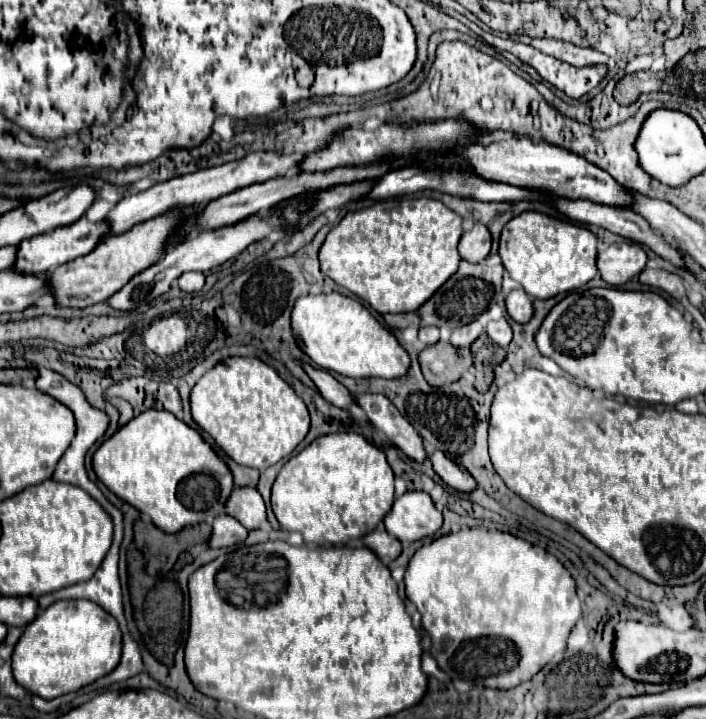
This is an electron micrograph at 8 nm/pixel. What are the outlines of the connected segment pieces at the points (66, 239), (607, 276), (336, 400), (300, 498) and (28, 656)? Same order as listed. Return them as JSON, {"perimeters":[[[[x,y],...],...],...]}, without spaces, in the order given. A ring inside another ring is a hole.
{"perimeters":[[[[81,217],[73,225],[67,227],[57,227],[49,233],[41,233],[35,237],[29,237],[21,241],[19,253],[17,253],[17,269],[25,269],[25,273],[53,273],[53,269],[65,265],[67,261],[73,261],[77,257],[83,257],[85,253],[91,253],[99,241],[109,235],[111,227],[109,221],[101,219],[97,223],[91,223],[87,217]]],[[[613,243],[597,255],[597,269],[605,283],[617,287],[645,269],[647,253],[639,243]]],[[[301,363],[301,367],[303,367],[303,371],[313,379],[313,383],[315,383],[317,389],[319,389],[319,393],[321,393],[329,403],[333,403],[333,405],[337,405],[337,407],[341,407],[341,409],[347,409],[349,405],[355,403],[351,391],[345,389],[337,379],[331,379],[331,375],[329,375],[325,369],[317,369],[317,367],[309,365],[309,363]]],[[[333,433],[315,439],[291,457],[277,475],[271,505],[285,531],[299,531],[307,545],[337,545],[371,533],[391,511],[395,489],[385,451],[357,433]]],[[[69,599],[55,601],[45,609],[15,645],[13,651],[13,677],[33,695],[55,699],[73,693],[99,677],[117,669],[123,653],[123,635],[115,617],[93,601]]]]}

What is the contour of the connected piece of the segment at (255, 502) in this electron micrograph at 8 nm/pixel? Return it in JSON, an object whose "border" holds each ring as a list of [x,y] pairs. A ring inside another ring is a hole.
{"border":[[[237,487],[233,489],[233,497],[229,497],[227,513],[233,515],[241,525],[249,531],[259,529],[267,523],[267,507],[257,489]]]}

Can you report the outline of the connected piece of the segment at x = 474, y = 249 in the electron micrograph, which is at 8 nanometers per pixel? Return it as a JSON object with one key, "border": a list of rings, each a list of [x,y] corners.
{"border":[[[475,225],[471,231],[463,233],[459,241],[459,255],[469,263],[481,263],[491,251],[491,233],[485,225]]]}

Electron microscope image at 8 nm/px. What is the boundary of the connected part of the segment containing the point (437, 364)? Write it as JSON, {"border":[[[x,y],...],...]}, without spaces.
{"border":[[[439,341],[437,345],[427,347],[421,355],[421,369],[425,379],[433,387],[442,387],[453,383],[468,373],[475,381],[473,357],[469,347],[453,347],[451,343]]]}

